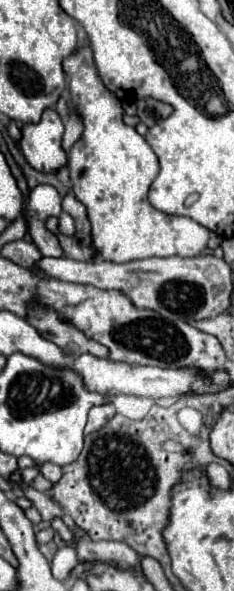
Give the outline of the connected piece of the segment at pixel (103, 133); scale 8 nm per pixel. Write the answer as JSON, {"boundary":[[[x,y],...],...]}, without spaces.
{"boundary":[[[78,47],[78,51],[72,53],[70,57],[66,57],[62,65],[64,65],[66,77],[70,83],[72,101],[84,121],[84,133],[68,153],[70,179],[74,183],[72,191],[74,191],[74,197],[88,211],[88,219],[92,223],[92,245],[98,251],[98,255],[104,261],[112,261],[112,263],[126,263],[126,261],[146,259],[146,257],[170,257],[170,255],[196,257],[196,255],[200,255],[208,245],[210,231],[206,227],[198,225],[196,221],[192,221],[190,217],[166,215],[150,205],[148,189],[150,189],[150,183],[154,181],[154,177],[158,175],[156,153],[146,143],[146,139],[136,133],[134,127],[126,127],[122,123],[120,101],[100,81],[96,67],[94,67],[90,47]]]}

